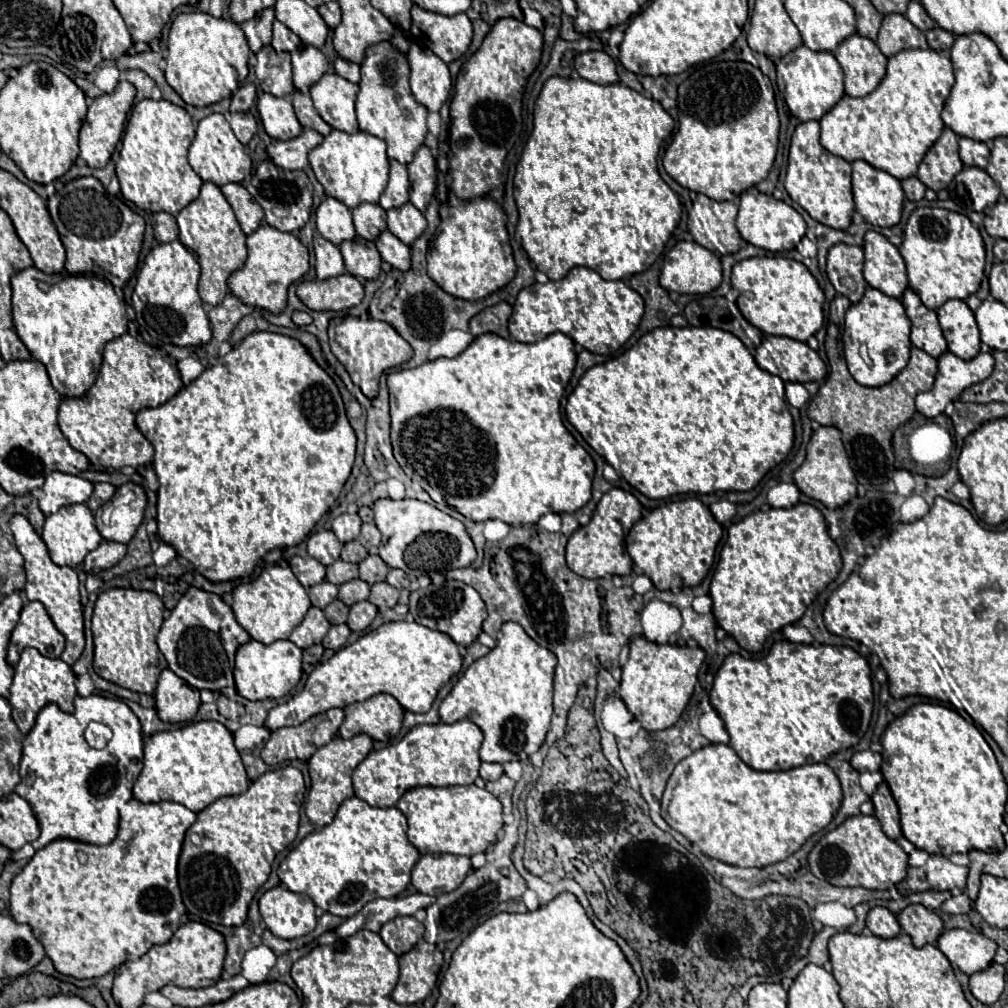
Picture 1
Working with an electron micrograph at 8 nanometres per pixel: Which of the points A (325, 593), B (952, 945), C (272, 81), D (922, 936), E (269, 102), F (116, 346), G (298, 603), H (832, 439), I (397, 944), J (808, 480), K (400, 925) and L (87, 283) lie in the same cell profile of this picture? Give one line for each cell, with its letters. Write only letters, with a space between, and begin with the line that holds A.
A
B
C
D
E
F
G
H J
I K
L

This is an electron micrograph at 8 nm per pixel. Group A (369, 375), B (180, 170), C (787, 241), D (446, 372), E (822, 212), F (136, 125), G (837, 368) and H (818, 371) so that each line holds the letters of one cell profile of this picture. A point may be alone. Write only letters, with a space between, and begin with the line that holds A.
A
B F
C
D
E
G
H

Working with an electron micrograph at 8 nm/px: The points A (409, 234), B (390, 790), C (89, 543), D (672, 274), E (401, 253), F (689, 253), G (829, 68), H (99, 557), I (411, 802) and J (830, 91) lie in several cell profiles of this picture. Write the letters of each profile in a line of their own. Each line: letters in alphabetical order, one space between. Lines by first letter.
A
B
C
D F
E
G J
H
I

